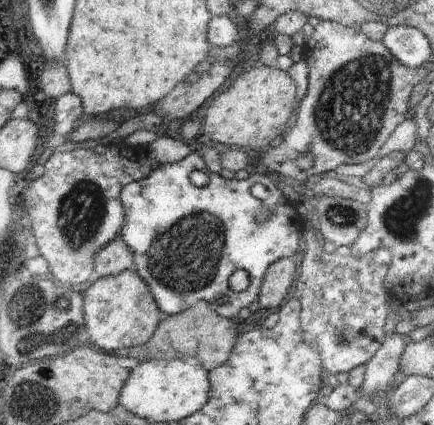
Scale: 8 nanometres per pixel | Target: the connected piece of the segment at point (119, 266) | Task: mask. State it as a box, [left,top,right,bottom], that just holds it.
[94,237,134,278]

